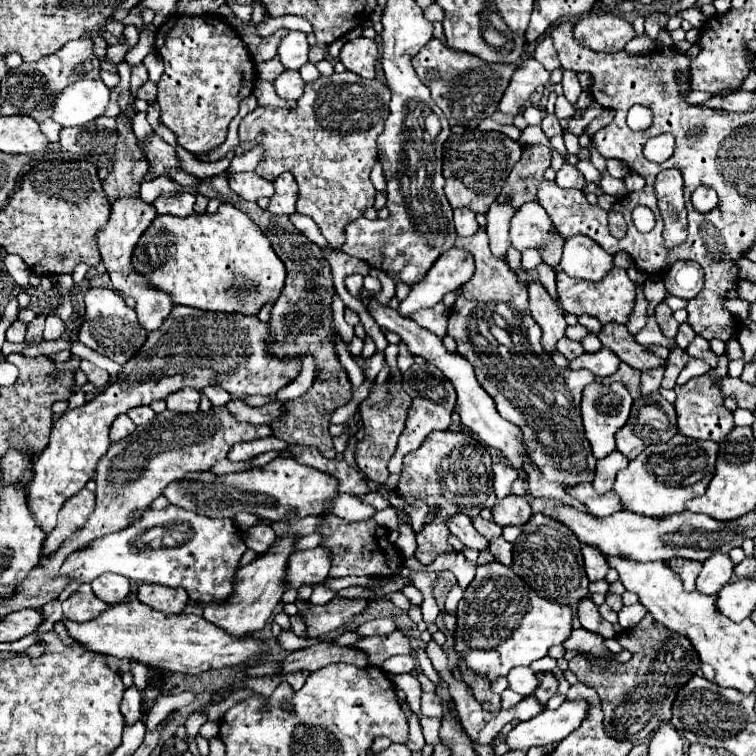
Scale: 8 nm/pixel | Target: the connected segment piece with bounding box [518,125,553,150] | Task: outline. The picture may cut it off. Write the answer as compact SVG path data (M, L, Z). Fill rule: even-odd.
M540 125L528 126L527 129L522 131L521 137L518 142L520 145L541 143L549 147L550 150L553 150L553 147L551 146L549 139L543 133Z

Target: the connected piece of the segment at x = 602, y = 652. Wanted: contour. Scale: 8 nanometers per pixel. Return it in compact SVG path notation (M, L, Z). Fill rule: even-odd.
M585 628L573 630L571 636L563 642L563 648L571 656L581 654L587 662L591 662L595 666L601 666L601 668L617 668L617 666L623 666L623 662L619 662L615 658L615 654L607 650L605 638L599 636L599 634L595 634L595 632L589 632Z

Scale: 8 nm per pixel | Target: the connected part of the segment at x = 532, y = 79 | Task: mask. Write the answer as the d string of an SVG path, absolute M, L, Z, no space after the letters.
M535 58L525 60L513 72L513 78L511 78L507 90L501 98L501 102L497 104L497 112L515 116L519 112L519 108L529 100L529 96L537 90L537 86L543 86L547 82L549 82L549 72Z

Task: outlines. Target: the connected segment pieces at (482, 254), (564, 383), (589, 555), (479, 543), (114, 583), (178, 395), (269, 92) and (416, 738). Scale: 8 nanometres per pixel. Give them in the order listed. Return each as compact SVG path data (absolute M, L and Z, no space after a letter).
M479 228L477 234L473 234L469 238L457 238L455 248L467 250L473 258L493 258L491 250L489 250L489 240L485 234L485 228Z
M467 296L463 300L465 304L455 304L449 312L447 334L457 340L459 354L467 358L475 368L479 384L487 394L491 394L499 414L523 430L523 440L529 448L529 456L537 466L537 470L525 466L529 494L535 498L543 496L561 500L577 510L585 510L581 504L575 504L575 500L565 492L565 486L593 482L595 476L595 456L587 444L579 412L581 392L585 384L595 380L595 376L587 370L559 370L553 364L551 356L543 350L541 328L535 324L529 310L525 310L525 314L519 312L519 324L523 324L523 332L527 332L527 344L513 344L507 348L495 342L489 354L489 338L477 338L477 328L473 326L477 306L487 302L479 298L471 300L471 306L467 306Z
M583 546L581 552L583 552L583 558L585 558L585 572L587 572L589 580L597 582L597 580L605 578L607 570L609 570L607 558L595 546Z
M463 514L451 518L449 530L451 530L453 536L457 536L465 544L465 548L473 548L473 550L479 550L479 552L489 548L489 542L483 536L479 536L479 532L473 528L471 518L467 518Z
M103 574L91 582L95 596L99 596L107 604L123 602L129 594L129 580L119 574Z
M183 388L179 392L173 392L171 396L167 396L167 408L171 412L181 412L181 414L193 414L199 410L199 400L201 394L193 388Z
M257 80L255 88L253 88L253 94L257 96L259 106L269 106L269 104L275 104L279 108L295 108L297 106L295 100L279 100L279 96L275 94L273 84L267 82L267 80Z
M407 700L401 702L401 708L403 712L407 714L407 720L409 720L409 740L407 740L407 748L411 748L411 752L419 752L423 750L425 746L425 738L423 738L423 730L421 730L421 724L419 724L419 718L415 712L411 712L411 706Z

